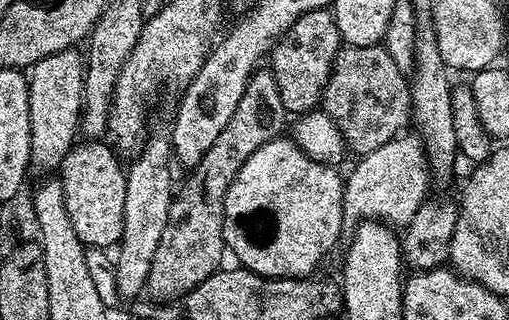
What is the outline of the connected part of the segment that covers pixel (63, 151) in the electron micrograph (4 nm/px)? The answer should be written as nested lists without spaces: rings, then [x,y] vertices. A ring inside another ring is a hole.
[[[66,49],[57,55],[49,55],[32,65],[27,77],[31,169],[40,169],[43,175],[58,170],[63,164],[65,155],[69,153],[71,146],[76,144],[77,134],[81,129],[85,61],[77,54],[75,49]]]

